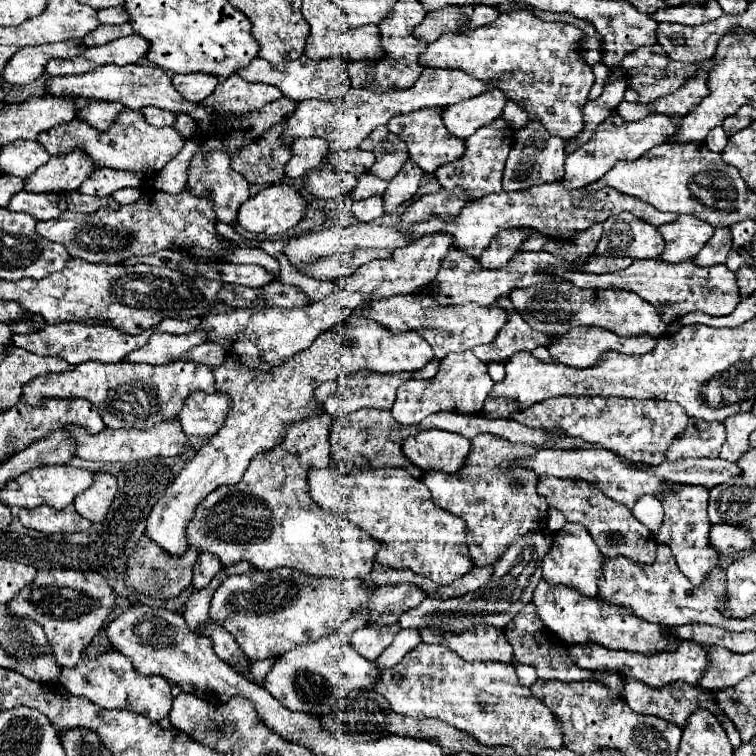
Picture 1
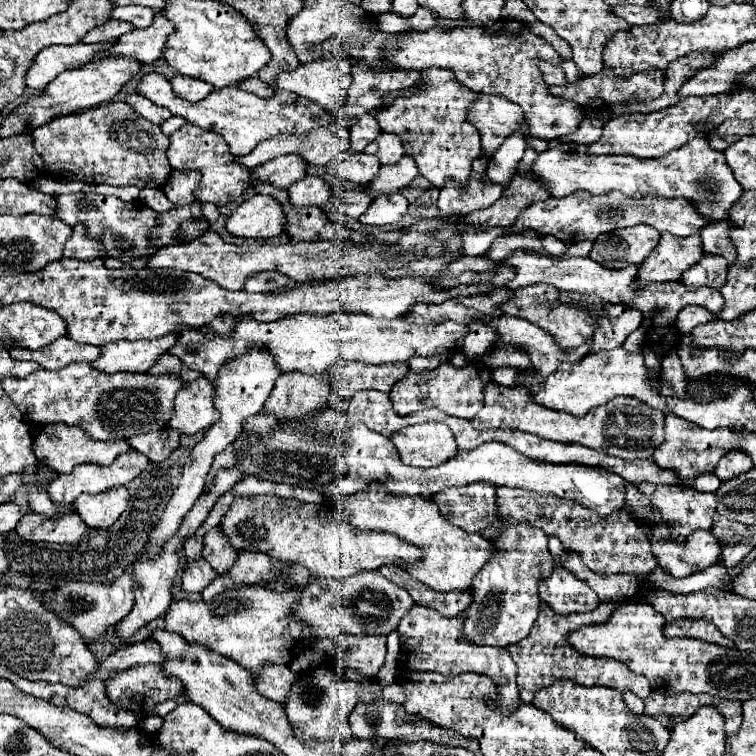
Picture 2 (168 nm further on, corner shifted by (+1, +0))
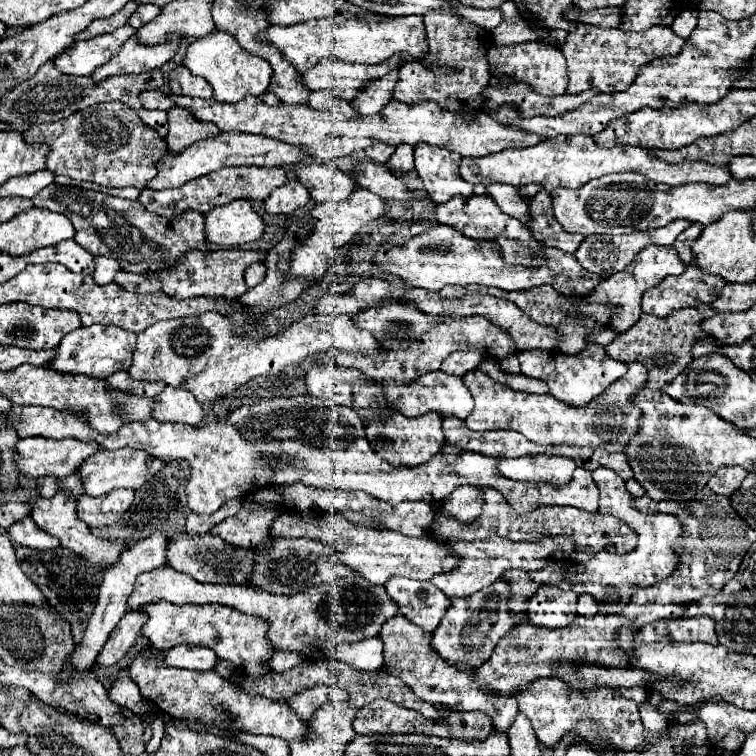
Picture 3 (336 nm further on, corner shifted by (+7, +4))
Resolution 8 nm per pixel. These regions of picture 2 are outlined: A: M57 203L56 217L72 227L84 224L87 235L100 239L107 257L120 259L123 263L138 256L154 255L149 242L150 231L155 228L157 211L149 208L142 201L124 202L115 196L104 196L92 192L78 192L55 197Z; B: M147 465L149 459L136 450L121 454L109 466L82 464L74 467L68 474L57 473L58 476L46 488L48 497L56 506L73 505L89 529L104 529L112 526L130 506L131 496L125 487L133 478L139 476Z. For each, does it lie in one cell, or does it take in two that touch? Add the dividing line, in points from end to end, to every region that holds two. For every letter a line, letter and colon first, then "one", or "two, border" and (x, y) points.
A: one
B: two, border (125, 486), (109, 487), (94, 494), (81, 494), (73, 504)

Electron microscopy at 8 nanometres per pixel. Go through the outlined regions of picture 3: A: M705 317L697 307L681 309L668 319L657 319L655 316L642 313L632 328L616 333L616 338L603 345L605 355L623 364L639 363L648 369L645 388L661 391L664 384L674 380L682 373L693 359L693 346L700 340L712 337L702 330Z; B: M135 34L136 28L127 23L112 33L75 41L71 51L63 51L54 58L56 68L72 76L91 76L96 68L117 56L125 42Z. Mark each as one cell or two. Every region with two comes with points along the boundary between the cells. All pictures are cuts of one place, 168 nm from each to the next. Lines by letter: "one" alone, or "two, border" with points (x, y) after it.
A: one
B: one

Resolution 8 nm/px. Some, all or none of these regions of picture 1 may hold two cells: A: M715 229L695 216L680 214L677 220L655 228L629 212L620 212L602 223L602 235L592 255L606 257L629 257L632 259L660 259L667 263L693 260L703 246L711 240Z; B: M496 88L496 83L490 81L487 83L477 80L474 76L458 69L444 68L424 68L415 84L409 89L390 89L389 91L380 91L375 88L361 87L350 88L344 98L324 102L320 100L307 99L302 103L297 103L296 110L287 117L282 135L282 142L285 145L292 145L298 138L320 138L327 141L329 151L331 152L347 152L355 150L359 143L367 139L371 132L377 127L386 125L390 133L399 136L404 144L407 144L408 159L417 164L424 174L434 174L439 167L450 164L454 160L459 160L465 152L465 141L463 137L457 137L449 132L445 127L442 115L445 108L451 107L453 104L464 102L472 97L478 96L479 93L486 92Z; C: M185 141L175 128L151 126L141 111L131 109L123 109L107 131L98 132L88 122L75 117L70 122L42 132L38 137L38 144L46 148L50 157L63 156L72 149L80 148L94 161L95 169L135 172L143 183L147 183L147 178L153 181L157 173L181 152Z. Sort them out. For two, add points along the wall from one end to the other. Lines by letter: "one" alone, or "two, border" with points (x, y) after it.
A: two, border (658, 228), (658, 232), (664, 241), (664, 247), (658, 256), (659, 258)
B: two, border (443, 109), (440, 106), (433, 106), (401, 113), (395, 115), (386, 125)
C: one

